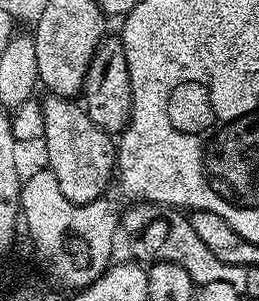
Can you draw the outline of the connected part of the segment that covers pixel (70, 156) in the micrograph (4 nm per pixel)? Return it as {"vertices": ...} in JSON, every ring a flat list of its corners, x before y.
{"vertices":[[45,96,44,107,44,136,42,146,48,152,47,168,56,176,58,187,62,191,65,201,81,207,87,207,92,201,99,201,105,196,104,188,114,177,114,162,116,160,116,145,113,138,104,130,99,129,90,119,87,109,79,100,67,97]]}

